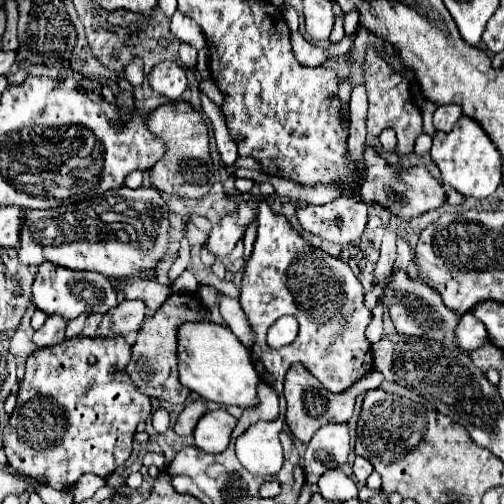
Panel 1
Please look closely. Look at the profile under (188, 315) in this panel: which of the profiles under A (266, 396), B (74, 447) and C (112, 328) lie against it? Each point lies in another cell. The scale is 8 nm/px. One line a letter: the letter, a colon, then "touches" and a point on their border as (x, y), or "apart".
A: apart
B: touches (131, 376)
C: touches (140, 326)

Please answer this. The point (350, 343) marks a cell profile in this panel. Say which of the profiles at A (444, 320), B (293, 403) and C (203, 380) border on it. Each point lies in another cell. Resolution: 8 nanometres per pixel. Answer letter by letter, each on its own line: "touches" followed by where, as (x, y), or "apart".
A: touches (369, 322)
B: touches (318, 380)
C: touches (254, 365)

